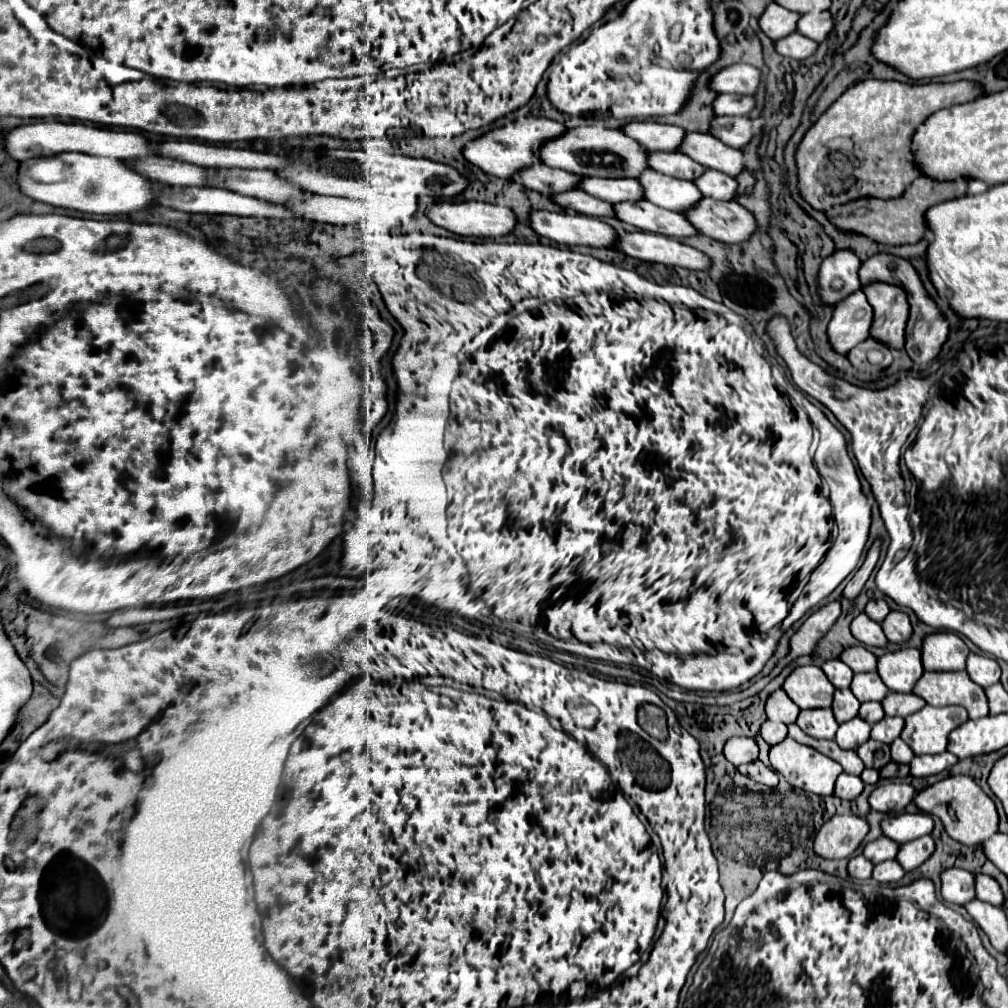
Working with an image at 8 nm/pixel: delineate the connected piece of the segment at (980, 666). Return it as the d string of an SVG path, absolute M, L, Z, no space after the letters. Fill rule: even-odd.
M957 633L968 646L969 650L972 653L969 653L969 657L967 657L967 667L965 667L965 671L969 673L969 677L977 683L977 685L981 685L983 689L985 687L989 687L989 685L993 685L993 683L999 683L999 677L1001 677L1001 669L999 669L999 665L997 665L997 661L995 659L991 659L991 657L983 657L983 655L975 655L978 654L979 647L977 645L973 645L967 637L963 637L961 633Z

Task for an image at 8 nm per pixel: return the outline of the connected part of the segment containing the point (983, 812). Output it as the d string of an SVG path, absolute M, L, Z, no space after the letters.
M955 775L947 777L943 781L937 781L935 785L929 785L921 791L915 793L913 803L927 815L939 817L945 831L949 833L951 839L957 839L961 843L969 845L981 845L989 835L997 833L997 809L991 797L987 797L981 787L967 775Z

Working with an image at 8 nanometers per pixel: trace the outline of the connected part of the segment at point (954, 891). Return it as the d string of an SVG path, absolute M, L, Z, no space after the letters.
M957 867L941 871L941 897L947 903L957 903L957 905L963 905L969 899L975 899L973 873L961 871Z

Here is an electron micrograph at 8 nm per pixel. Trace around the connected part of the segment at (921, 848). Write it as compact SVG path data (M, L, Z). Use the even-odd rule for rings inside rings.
M929 835L907 841L903 845L899 845L897 851L897 861L905 871L913 871L917 869L925 859L929 859L929 855L933 853L933 839Z

